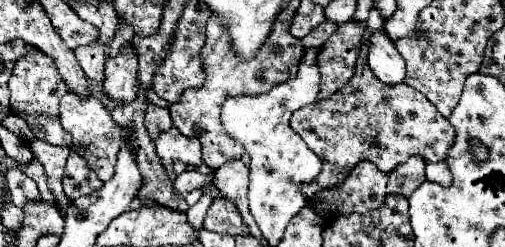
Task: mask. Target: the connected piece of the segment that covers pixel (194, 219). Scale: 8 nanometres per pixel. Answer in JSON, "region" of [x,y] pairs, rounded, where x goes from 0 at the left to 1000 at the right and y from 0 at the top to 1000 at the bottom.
{"region":[[[404,781],[400,802],[396,802],[396,810],[368,858],[372,899],[388,931],[400,923],[404,883],[418,822],[420,806]]]}

